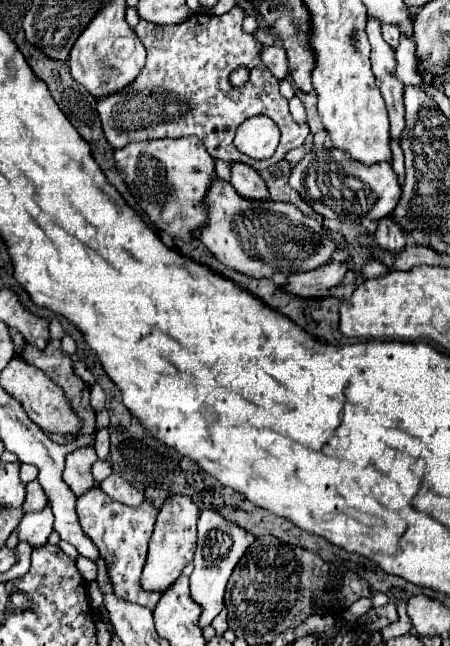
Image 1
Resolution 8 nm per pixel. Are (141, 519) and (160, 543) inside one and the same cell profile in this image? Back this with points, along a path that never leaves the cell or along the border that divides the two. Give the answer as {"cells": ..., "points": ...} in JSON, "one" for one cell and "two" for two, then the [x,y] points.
{"cells":"two","points":[[159,510],[153,534],[150,534],[148,554],[146,554],[146,563],[141,575],[140,582],[141,587],[145,591],[162,594]]}

